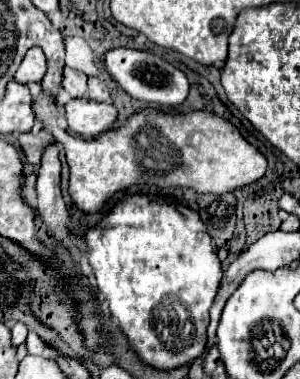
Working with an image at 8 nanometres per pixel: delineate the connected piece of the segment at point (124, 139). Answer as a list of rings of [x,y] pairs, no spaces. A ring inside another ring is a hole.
[[[43,90],[33,98],[33,110],[41,126],[63,144],[71,170],[69,194],[75,206],[89,214],[99,212],[117,190],[131,186],[147,184],[155,192],[163,188],[193,188],[199,194],[225,194],[257,182],[267,168],[265,156],[233,124],[205,110],[165,114],[155,108],[143,108],[131,114],[119,128],[91,140],[71,136],[59,126],[55,98]],[[157,178],[161,182],[155,182]]]

